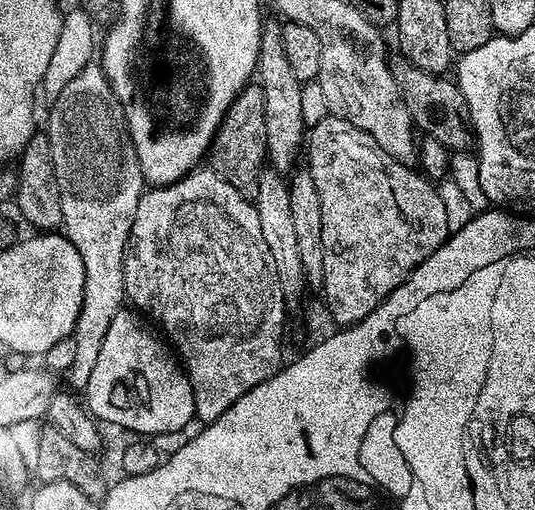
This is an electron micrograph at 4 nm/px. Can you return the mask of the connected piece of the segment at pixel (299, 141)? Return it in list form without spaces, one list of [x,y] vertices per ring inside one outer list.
[[[269,20],[264,22],[255,77],[263,91],[263,111],[267,119],[267,147],[265,148],[267,161],[278,173],[285,175],[298,164],[297,156],[300,153],[302,156],[307,126],[303,119],[300,94],[303,82],[297,78],[295,71],[291,71],[291,66],[287,64],[287,55],[283,55],[283,35],[278,22]]]

